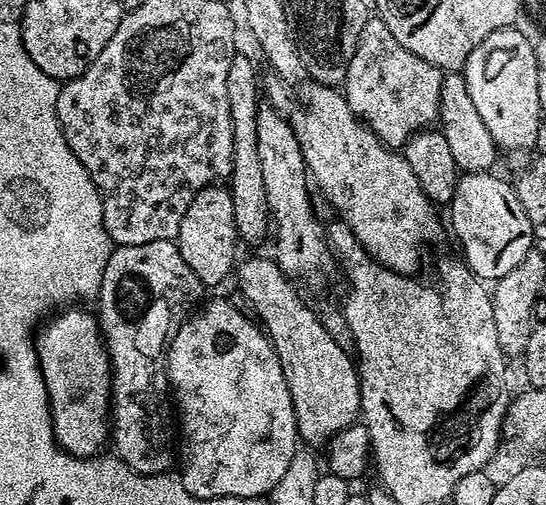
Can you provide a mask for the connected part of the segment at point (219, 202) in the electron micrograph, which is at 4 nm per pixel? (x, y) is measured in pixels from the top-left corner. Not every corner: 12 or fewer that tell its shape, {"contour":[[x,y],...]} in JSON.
{"contour":[[212,183],[181,219],[181,259],[205,287],[237,265],[231,190]]}

